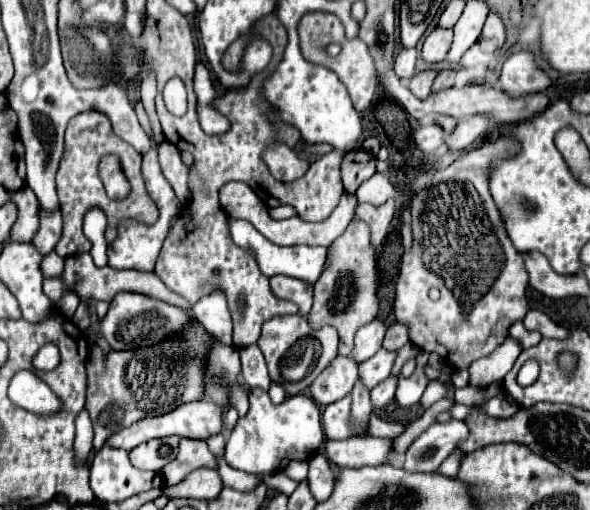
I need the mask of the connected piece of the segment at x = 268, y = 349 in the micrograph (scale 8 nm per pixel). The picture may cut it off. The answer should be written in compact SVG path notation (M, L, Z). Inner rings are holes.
M278 315L278 317L268 319L268 321L262 325L262 335L260 335L260 339L258 339L258 347L260 347L262 355L266 357L266 365L268 365L270 379L272 379L274 383L282 385L284 391L286 391L286 395L296 395L296 393L306 393L308 387L312 385L312 381L314 381L314 379L326 369L326 365L336 357L338 335L336 335L336 329L332 329L332 327L322 327L322 329L314 331L314 329L308 325L306 317L300 317L300 315ZM316 349L320 349L320 355L318 355L318 359L316 359L314 367L310 367L310 363L314 361ZM300 355L306 355L306 361L300 361ZM300 363L306 363L306 367L310 367L310 369L306 369L306 375L304 375L300 381L292 381L292 379L290 379L290 371L296 371L296 369L292 369L292 367L294 367L294 365L300 365Z

